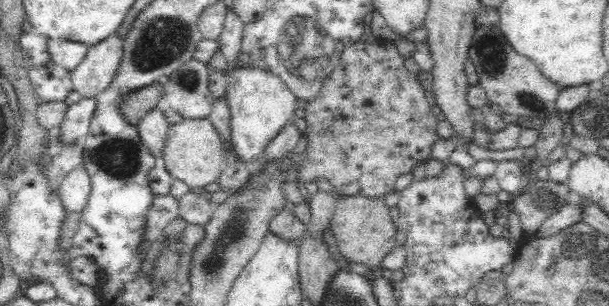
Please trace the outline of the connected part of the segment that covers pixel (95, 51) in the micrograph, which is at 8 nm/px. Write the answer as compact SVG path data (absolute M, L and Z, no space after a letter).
M118 33L88 48L85 58L70 71L73 89L81 98L102 93L117 74L123 56L123 38Z

